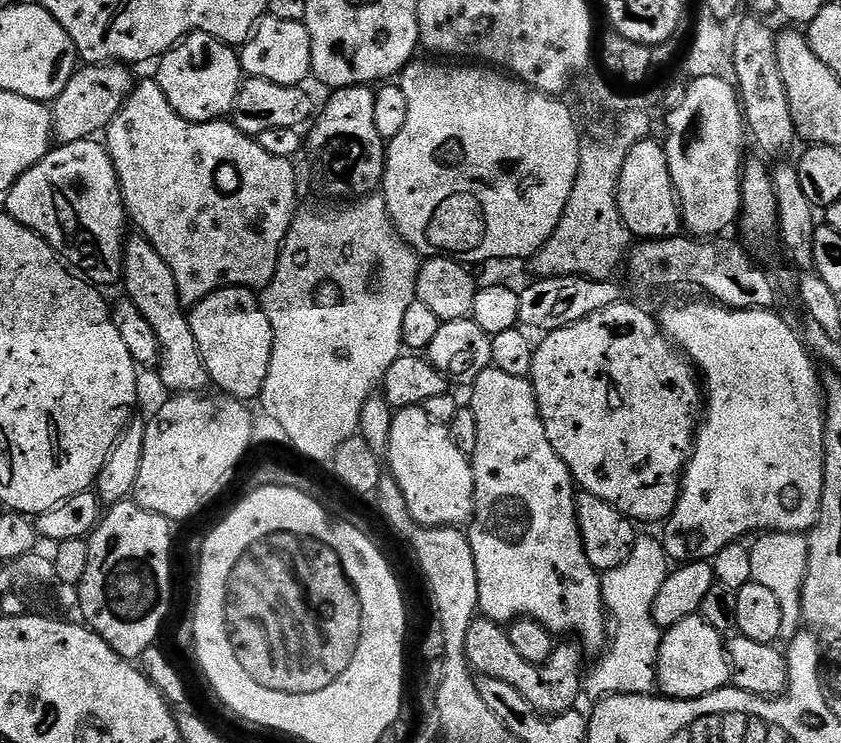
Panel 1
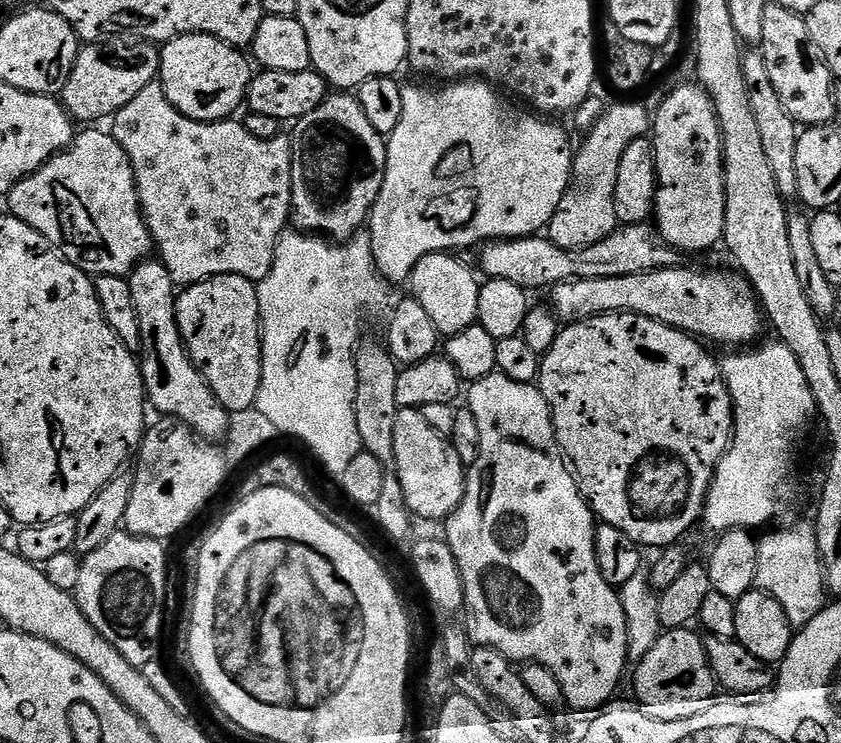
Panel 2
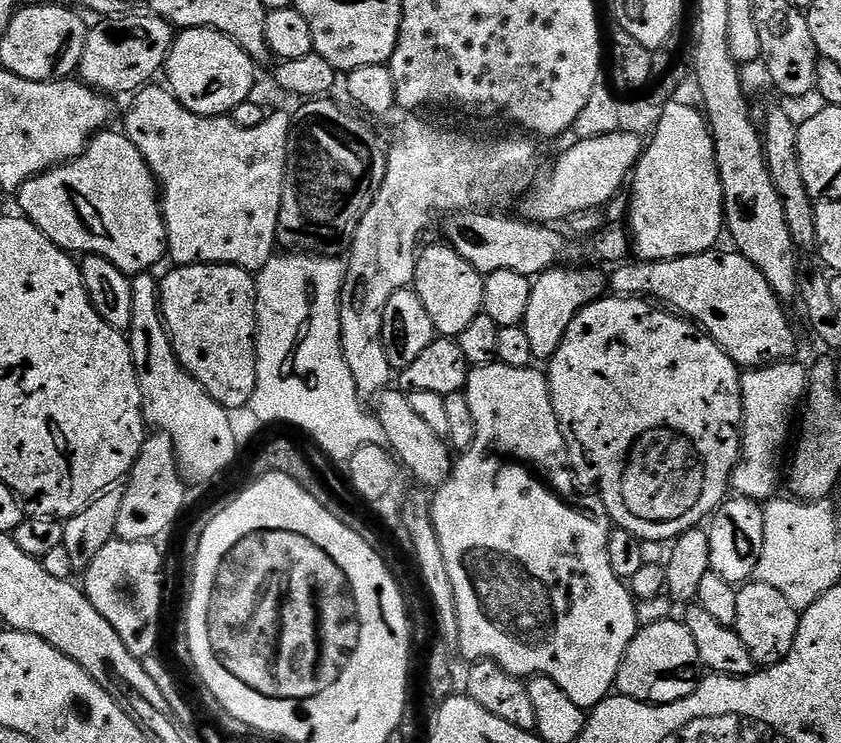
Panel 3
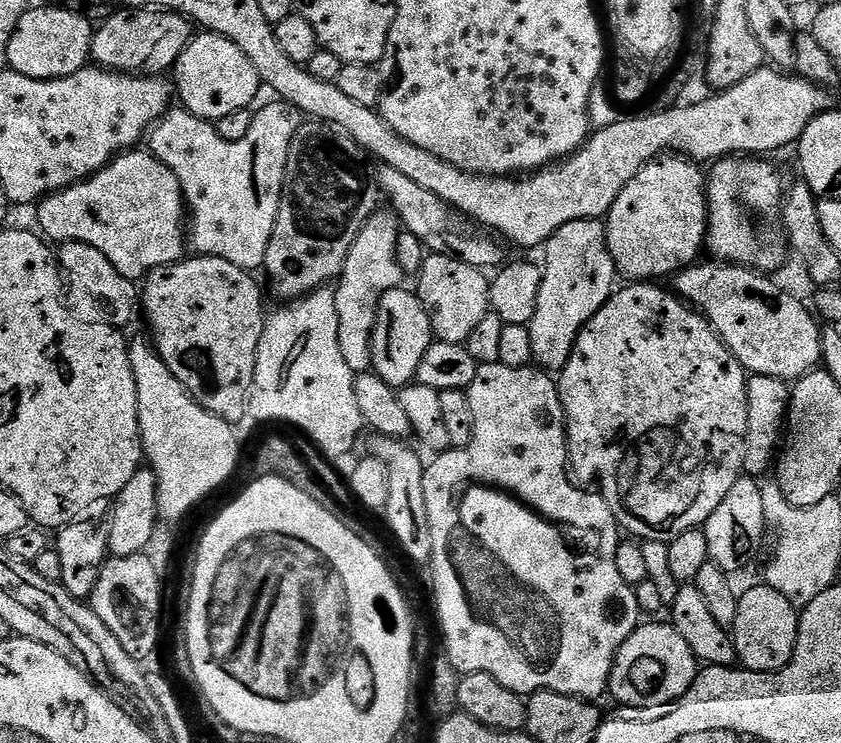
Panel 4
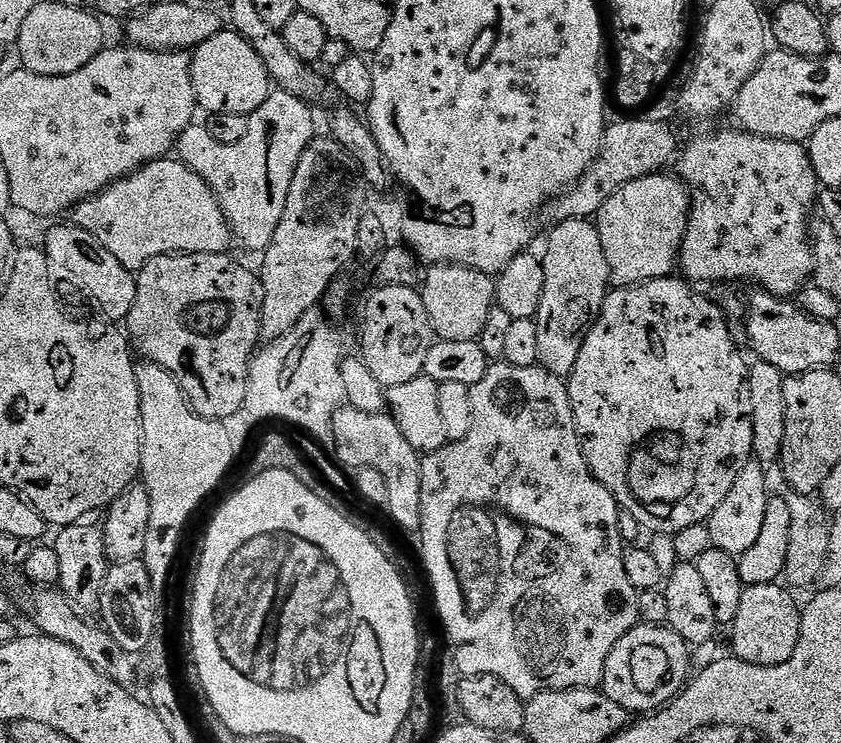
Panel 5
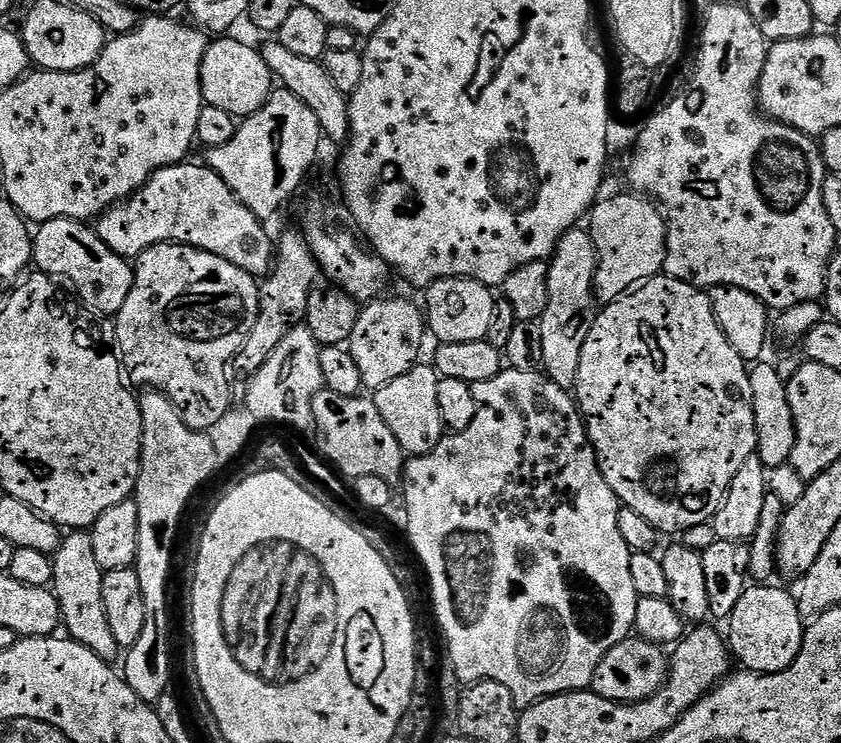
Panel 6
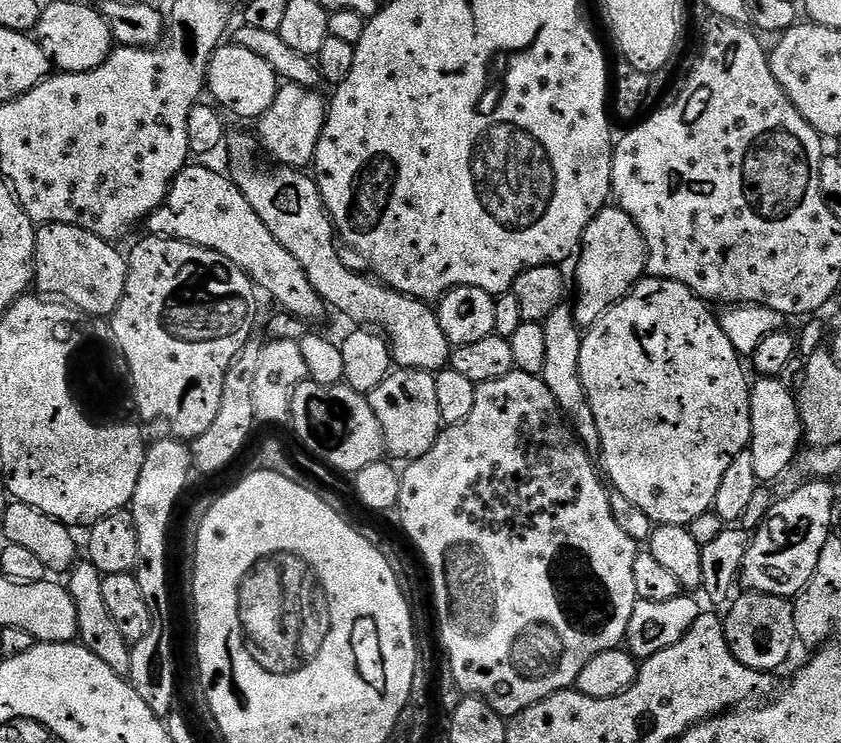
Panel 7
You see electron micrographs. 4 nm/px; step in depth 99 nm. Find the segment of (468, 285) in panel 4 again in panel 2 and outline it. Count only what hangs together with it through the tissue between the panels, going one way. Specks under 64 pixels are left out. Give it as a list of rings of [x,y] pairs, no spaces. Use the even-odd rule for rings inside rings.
[[[447,252],[430,254],[417,262],[410,277],[411,295],[420,303],[422,310],[426,310],[430,322],[434,322],[437,333],[444,338],[458,334],[469,328],[471,324],[477,323],[476,315],[478,314],[478,294],[480,293],[481,281],[476,280],[475,274],[462,261],[455,260],[454,257],[455,255]]]

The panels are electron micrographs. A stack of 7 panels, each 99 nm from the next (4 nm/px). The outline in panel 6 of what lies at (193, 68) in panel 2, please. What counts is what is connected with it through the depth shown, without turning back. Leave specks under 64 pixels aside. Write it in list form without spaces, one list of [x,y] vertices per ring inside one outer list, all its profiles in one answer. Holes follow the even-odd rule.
[[[216,38],[208,45],[202,62],[202,94],[204,103],[226,110],[226,114],[237,118],[247,118],[264,107],[274,91],[274,77],[266,66],[263,55],[240,40]]]

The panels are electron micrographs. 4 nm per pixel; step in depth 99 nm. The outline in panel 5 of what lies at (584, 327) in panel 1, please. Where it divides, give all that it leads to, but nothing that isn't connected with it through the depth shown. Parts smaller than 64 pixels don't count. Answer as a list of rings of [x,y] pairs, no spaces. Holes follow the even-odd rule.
[[[665,278],[651,280],[645,284],[620,286],[609,291],[600,311],[600,317],[588,332],[586,342],[582,346],[582,354],[578,354],[578,362],[574,362],[572,375],[567,377],[568,393],[574,410],[576,428],[584,445],[584,456],[588,460],[588,469],[592,471],[597,482],[616,499],[623,511],[634,514],[641,529],[649,533],[660,533],[674,537],[677,532],[686,530],[695,524],[703,524],[708,517],[718,510],[722,498],[730,494],[730,486],[734,486],[734,478],[742,470],[742,466],[753,459],[752,439],[752,395],[748,381],[749,361],[744,361],[742,353],[736,349],[732,341],[732,332],[724,309],[719,303],[707,300],[703,291],[697,290],[691,283],[683,279]]]

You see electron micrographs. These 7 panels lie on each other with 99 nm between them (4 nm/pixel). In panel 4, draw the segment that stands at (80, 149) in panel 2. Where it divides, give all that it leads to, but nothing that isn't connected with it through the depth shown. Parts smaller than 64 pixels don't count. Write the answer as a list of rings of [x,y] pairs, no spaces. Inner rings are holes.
[[[129,150],[112,157],[112,161],[88,179],[71,184],[61,192],[53,192],[39,201],[40,228],[49,241],[60,244],[86,242],[94,250],[102,250],[118,270],[118,274],[133,282],[147,277],[155,268],[176,264],[186,256],[186,201],[184,191],[174,174],[161,160],[147,150]]]

